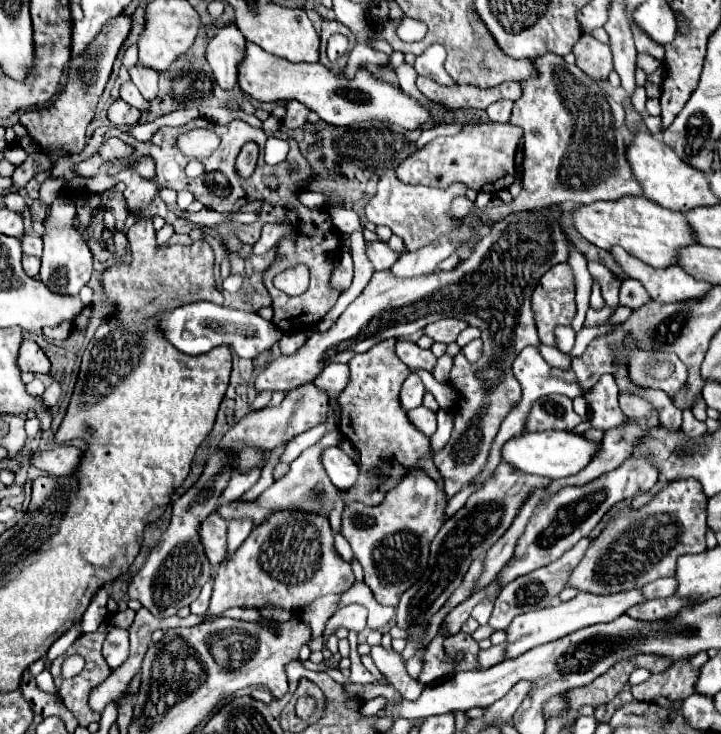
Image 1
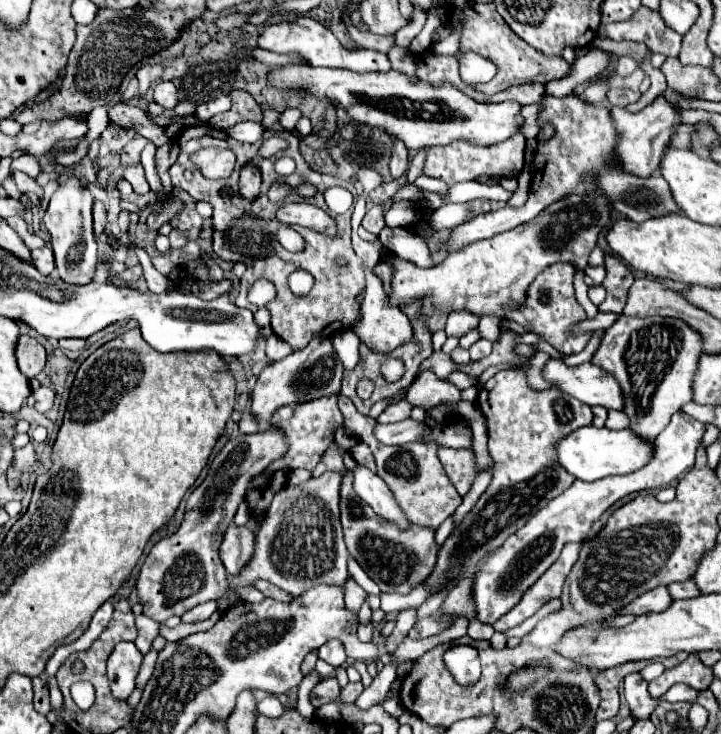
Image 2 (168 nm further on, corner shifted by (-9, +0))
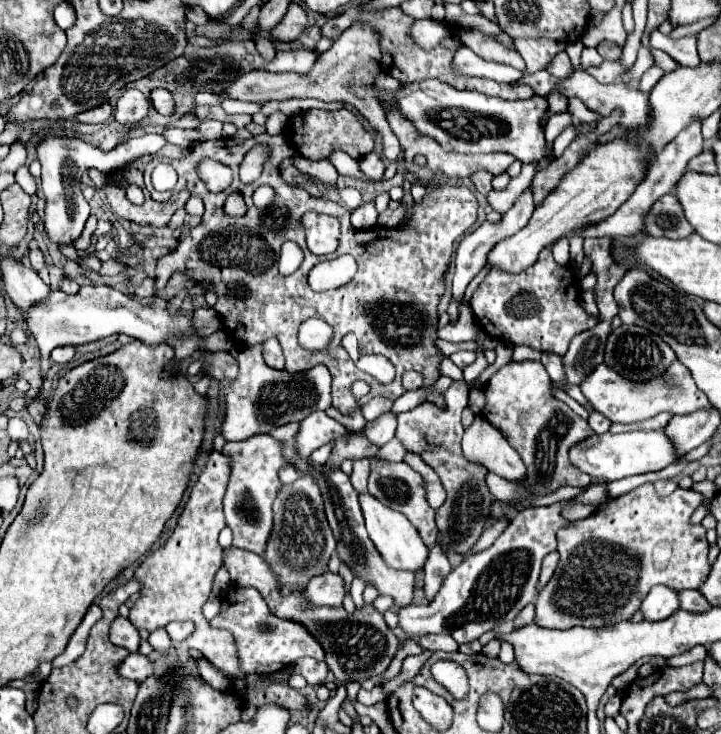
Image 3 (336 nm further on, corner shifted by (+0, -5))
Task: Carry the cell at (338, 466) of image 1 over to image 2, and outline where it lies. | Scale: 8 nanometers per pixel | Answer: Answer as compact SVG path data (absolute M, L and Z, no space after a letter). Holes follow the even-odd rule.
M356 465L350 473L354 477L354 491L360 495L362 501L366 501L380 517L394 521L402 529L408 527L408 521L396 505L388 485L376 473L372 473L364 465Z

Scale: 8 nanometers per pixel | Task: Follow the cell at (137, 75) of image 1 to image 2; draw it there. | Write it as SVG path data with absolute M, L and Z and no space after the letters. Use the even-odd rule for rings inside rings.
M160 81L154 87L154 101L164 105L166 109L174 109L178 105L178 97L176 97L176 87L170 81Z

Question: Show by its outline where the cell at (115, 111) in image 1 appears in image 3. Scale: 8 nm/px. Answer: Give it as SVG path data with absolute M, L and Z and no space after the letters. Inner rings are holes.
M105 102L105 104L101 104L101 106L97 106L97 108L89 110L89 112L81 112L81 114L77 116L77 120L79 120L79 122L101 124L101 122L105 122L109 116L111 116L111 104Z

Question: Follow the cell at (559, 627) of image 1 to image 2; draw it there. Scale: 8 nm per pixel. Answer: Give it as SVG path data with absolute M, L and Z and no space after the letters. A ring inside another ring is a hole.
M656 587L652 591L646 591L638 599L634 599L634 603L626 605L622 609L622 613L630 613L630 615L638 617L638 615L644 615L644 613L650 613L650 611L664 611L670 603L672 603L672 597L668 595L668 589Z

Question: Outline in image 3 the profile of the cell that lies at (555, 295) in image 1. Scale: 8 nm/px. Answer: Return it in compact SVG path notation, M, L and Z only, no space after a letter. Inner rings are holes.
M543 248L541 256L537 258L537 264L529 266L525 272L509 274L509 272L501 272L499 268L491 268L489 274L485 276L485 280L473 292L469 306L477 316L479 328L483 332L487 332L491 338L509 342L513 346L529 346L529 348L535 348L541 352L555 352L559 356L563 356L567 352L567 346L573 336L577 336L579 332L589 330L597 324L597 318L587 314L583 310L583 306L579 304L579 284L575 280L573 266L569 266L569 264L559 266L551 256L551 248Z

